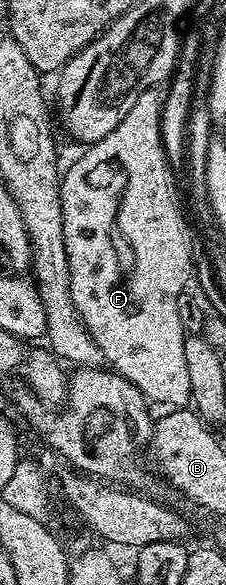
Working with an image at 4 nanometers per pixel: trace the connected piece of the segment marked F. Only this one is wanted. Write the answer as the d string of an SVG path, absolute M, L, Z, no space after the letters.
M154 87L143 91L143 95L139 95L139 99L135 99L135 104L131 107L131 111L127 111L127 115L123 115L123 123L119 123L119 127L115 127L115 131L111 131L111 135L104 137L102 141L94 141L88 146L89 149L69 170L67 168L64 170L63 176L60 178L61 184L61 207L62 207L62 223L63 223L63 239L65 240L66 247L66 257L69 260L70 267L70 293L71 299L74 300L74 305L78 309L79 315L82 317L83 323L86 325L87 331L91 335L91 339L95 341L98 348L105 356L106 362L116 372L124 375L128 381L131 382L135 387L139 387L139 391L144 397L146 397L150 402L156 403L158 401L161 405L169 405L165 407L185 407L190 404L191 398L189 392L191 391L191 379L187 376L187 359L183 356L183 343L187 336L183 323L179 323L179 295L186 292L187 286L185 285L189 281L189 276L193 273L193 245L189 242L189 227L191 231L191 225L188 221L185 222L185 213L181 210L181 197L177 194L177 181L173 178L173 173L175 173L174 166L169 164L169 157L165 153L165 144L161 138L161 112L163 111L163 103L165 98L163 96L162 90L160 88Z

